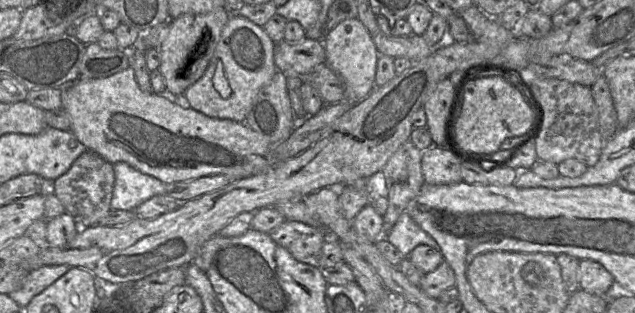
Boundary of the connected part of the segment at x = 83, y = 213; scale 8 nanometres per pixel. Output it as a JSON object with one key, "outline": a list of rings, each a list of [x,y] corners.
{"outline":[[[86,150],[71,165],[70,169],[51,183],[47,191],[52,191],[63,204],[78,226],[91,227],[106,217],[111,210],[111,199],[115,183],[113,164],[96,153]]]}

